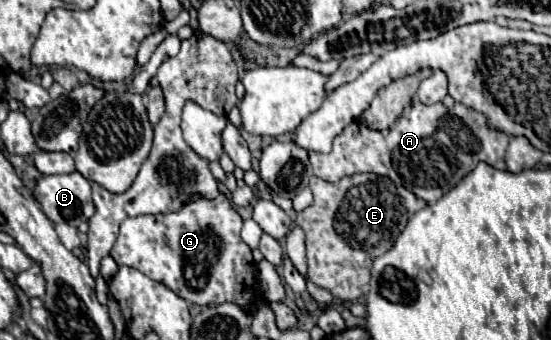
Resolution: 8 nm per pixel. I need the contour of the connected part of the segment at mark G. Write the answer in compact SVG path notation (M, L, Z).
M193 193L179 211L139 215L123 221L109 255L117 265L135 267L147 273L147 277L163 281L189 303L209 305L231 301L241 307L251 307L263 301L263 297L259 293L251 249L239 235L241 223L241 215L223 193L215 199Z

